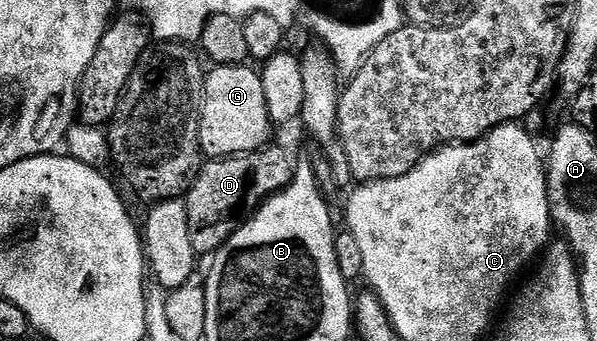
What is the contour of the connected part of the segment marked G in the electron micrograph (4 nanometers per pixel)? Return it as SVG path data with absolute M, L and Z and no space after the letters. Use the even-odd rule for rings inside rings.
M251 65L212 66L203 80L203 107L199 110L199 144L208 160L258 151L272 142L273 124L265 105L263 77Z

